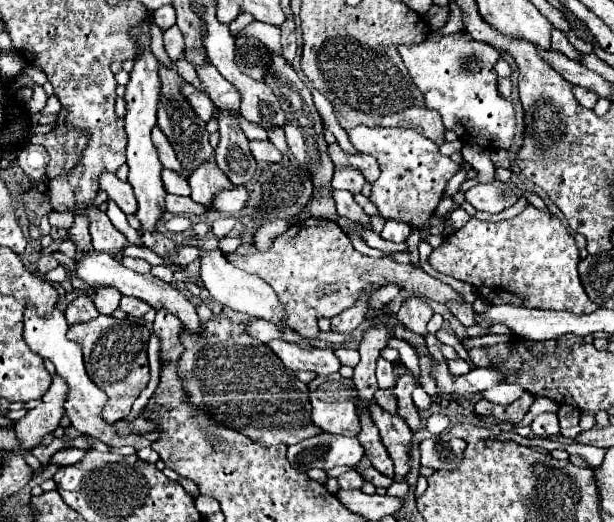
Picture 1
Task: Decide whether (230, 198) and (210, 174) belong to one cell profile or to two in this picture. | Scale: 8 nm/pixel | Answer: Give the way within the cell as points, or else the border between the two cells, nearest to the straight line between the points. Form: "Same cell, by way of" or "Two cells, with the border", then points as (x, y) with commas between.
Two cells, with the border (205, 205), (210, 202), (210, 200), (214, 197), (214, 194), (217, 194), (219, 193), (219, 191), (225, 189), (230, 189), (230, 186), (232, 186)

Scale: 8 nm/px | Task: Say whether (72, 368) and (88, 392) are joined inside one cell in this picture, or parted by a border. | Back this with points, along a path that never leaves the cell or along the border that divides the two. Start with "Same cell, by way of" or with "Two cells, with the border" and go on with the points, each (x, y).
Same cell, by way of (81, 380)

